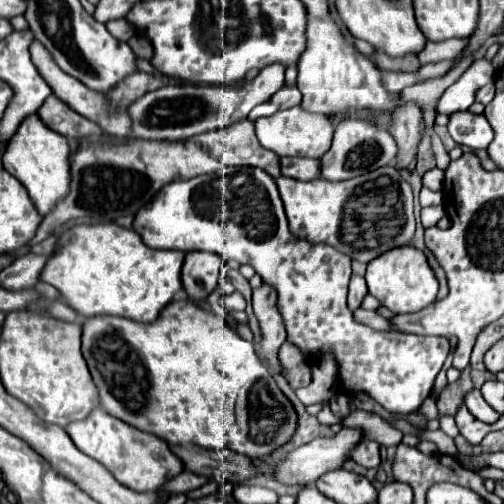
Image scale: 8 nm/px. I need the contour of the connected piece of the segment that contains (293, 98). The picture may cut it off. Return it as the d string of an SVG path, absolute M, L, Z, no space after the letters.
M281 87L271 99L267 99L265 103L257 105L251 113L249 113L249 119L259 119L259 117L267 117L267 115L273 115L277 111L283 111L283 109L289 109L289 107L295 107L301 103L301 91L297 87Z

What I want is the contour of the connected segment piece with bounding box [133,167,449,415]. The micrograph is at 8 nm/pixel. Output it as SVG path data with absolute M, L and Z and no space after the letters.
M225 167L221 173L209 173L209 175L199 175L199 177L193 177L193 179L185 179L185 181L173 181L173 183L161 187L161 191L155 195L155 199L153 199L153 203L149 207L141 207L137 211L135 221L133 221L133 231L151 249L177 249L177 251L183 251L183 253L211 251L211 253L217 253L223 261L235 259L241 265L245 265L245 263L251 265L255 269L255 273L261 275L263 283L275 287L275 291L277 291L277 309L281 311L281 317L283 317L283 325L285 325L285 331L287 331L287 341L297 345L299 351L303 355L309 355L309 357L323 357L327 353L335 355L335 361L337 361L337 367L339 367L339 391L341 393L367 393L373 401L377 401L389 413L401 413L401 415L415 413L421 407L421 403L431 395L435 377L441 371L441 367L443 367L443 363L445 363L445 359L449 355L449 341L445 337L421 337L421 335L411 335L411 333L401 333L401 331L375 331L371 327L359 325L353 319L353 311L347 307L347 285L349 285L349 277L351 277L351 257L337 251L337 249L333 249L333 247L329 247L329 245L325 245L325 243L311 245L309 241L295 241L297 245L293 245L293 233L289 231L287 217L285 217L285 211L283 211L283 203L279 199L277 185L275 185L273 179L269 179L269 175L265 175L265 171L259 171L257 167Z

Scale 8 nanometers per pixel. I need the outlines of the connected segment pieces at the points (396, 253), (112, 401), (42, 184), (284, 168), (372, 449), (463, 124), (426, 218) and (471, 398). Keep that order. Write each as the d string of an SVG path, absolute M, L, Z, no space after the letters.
M411 245L385 251L377 259L373 259L367 265L365 279L367 279L369 293L373 297L377 297L395 315L399 315L399 313L415 313L415 311L427 307L429 303L435 301L437 291L439 291L439 283L437 283L431 267L427 263L427 257L423 255L423 251L419 251L419 249L411 247Z
M187 299L171 301L151 323L137 323L113 315L89 317L83 323L81 343L83 357L99 389L101 407L109 415L135 429L153 433L167 443L193 443L211 449L233 449L247 457L261 457L287 443L295 433L297 415L255 355L253 343L241 339L219 315Z
M35 113L21 123L17 133L7 143L3 153L3 167L25 185L41 215L47 215L49 209L69 193L69 141L45 127L45 123Z
M279 157L281 173L291 179L311 181L321 175L317 159L301 159L301 157Z
M363 439L357 443L357 447L351 449L349 457L363 465L363 467L379 467L381 459L379 459L379 443L375 441L369 441L369 439Z
M469 111L451 115L449 133L459 145L465 145L473 151L487 149L489 143L493 141L493 129L489 127L487 119L483 115L475 115Z
M437 205L437 207L425 207L425 209L421 209L421 223L423 223L425 229L435 227L443 215L445 215L445 211L443 211L441 205Z
M469 391L465 395L465 405L467 405L469 413L483 423L495 423L499 419L497 411L493 411L493 407L489 407L489 403L483 399L481 391Z

